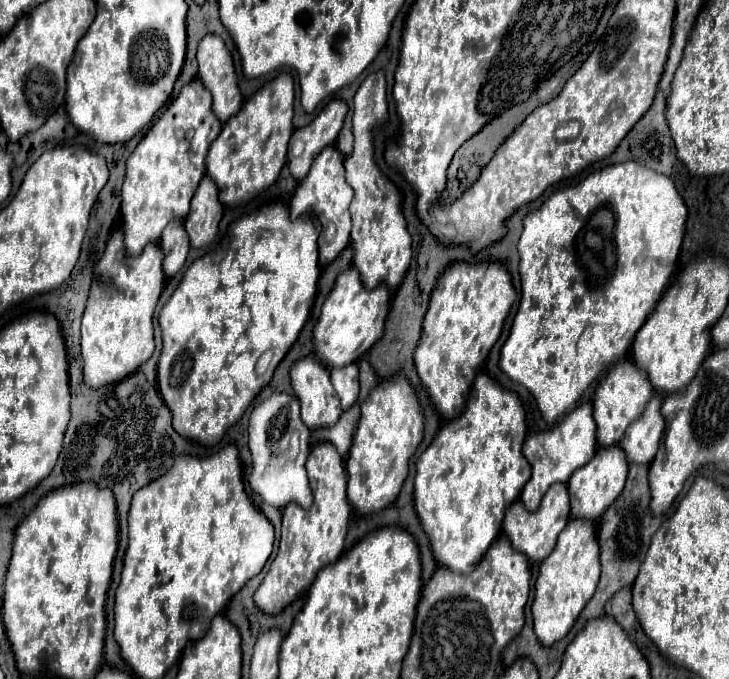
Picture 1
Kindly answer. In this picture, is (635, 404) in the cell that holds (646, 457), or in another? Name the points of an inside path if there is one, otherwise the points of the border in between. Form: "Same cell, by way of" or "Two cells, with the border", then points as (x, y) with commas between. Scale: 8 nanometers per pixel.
Two cells, with the border (619, 444), (629, 425), (632, 425), (641, 417), (652, 396), (656, 394)

